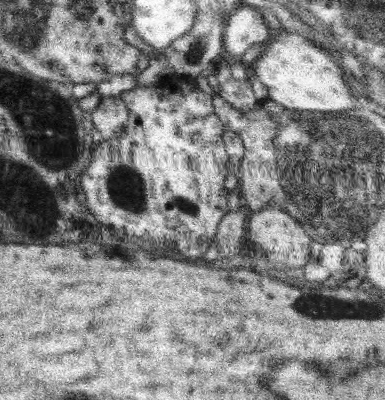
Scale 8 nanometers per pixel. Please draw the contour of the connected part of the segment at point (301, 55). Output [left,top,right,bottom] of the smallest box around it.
[250,30,368,113]

